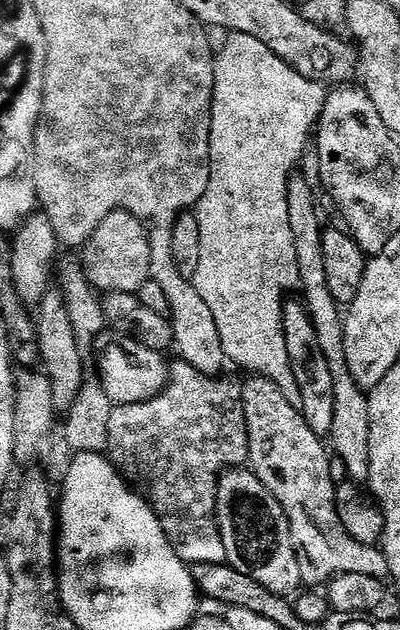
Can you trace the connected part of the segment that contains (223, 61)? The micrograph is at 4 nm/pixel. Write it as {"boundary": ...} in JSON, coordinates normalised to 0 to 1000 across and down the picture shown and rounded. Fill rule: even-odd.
{"boundary":[[[603,51],[573,56],[573,63],[560,71],[548,71],[535,89],[535,137],[530,138],[530,198],[525,200],[525,289],[505,308],[505,314],[485,325],[485,341],[500,367],[500,408],[495,410],[495,429],[475,441],[490,452],[490,463],[525,486],[525,498],[535,498],[535,517],[545,517],[545,530],[555,537],[563,567],[590,578],[603,578],[620,594],[660,597],[688,606],[705,619],[715,633],[738,637],[740,602],[730,592],[730,579],[720,575],[720,557],[710,541],[710,505],[705,500],[705,481],[700,468],[718,457],[743,456],[745,421],[740,417],[740,397],[725,365],[725,346],[720,344],[720,287],[733,278],[740,259],[750,254],[750,241],[773,240],[775,224],[785,216],[785,205],[800,187],[800,176],[810,171],[813,141],[793,129],[768,127],[755,117],[745,117],[705,92],[695,92],[655,67],[645,67],[630,57]]]}

